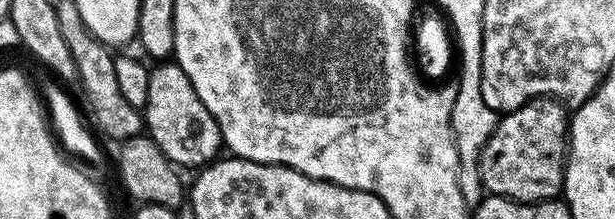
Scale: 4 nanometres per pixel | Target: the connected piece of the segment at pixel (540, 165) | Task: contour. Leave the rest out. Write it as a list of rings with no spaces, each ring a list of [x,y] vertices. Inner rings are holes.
[[[536,97],[532,101],[525,101],[519,109],[513,109],[512,112],[505,114],[499,120],[498,126],[492,131],[492,135],[488,139],[488,143],[482,149],[482,154],[478,160],[478,170],[480,171],[480,179],[482,180],[483,190],[487,194],[495,197],[508,197],[512,201],[520,201],[523,203],[533,203],[535,201],[552,201],[555,200],[563,192],[562,184],[566,178],[566,150],[568,148],[568,109],[563,102],[556,101],[552,97]]]

